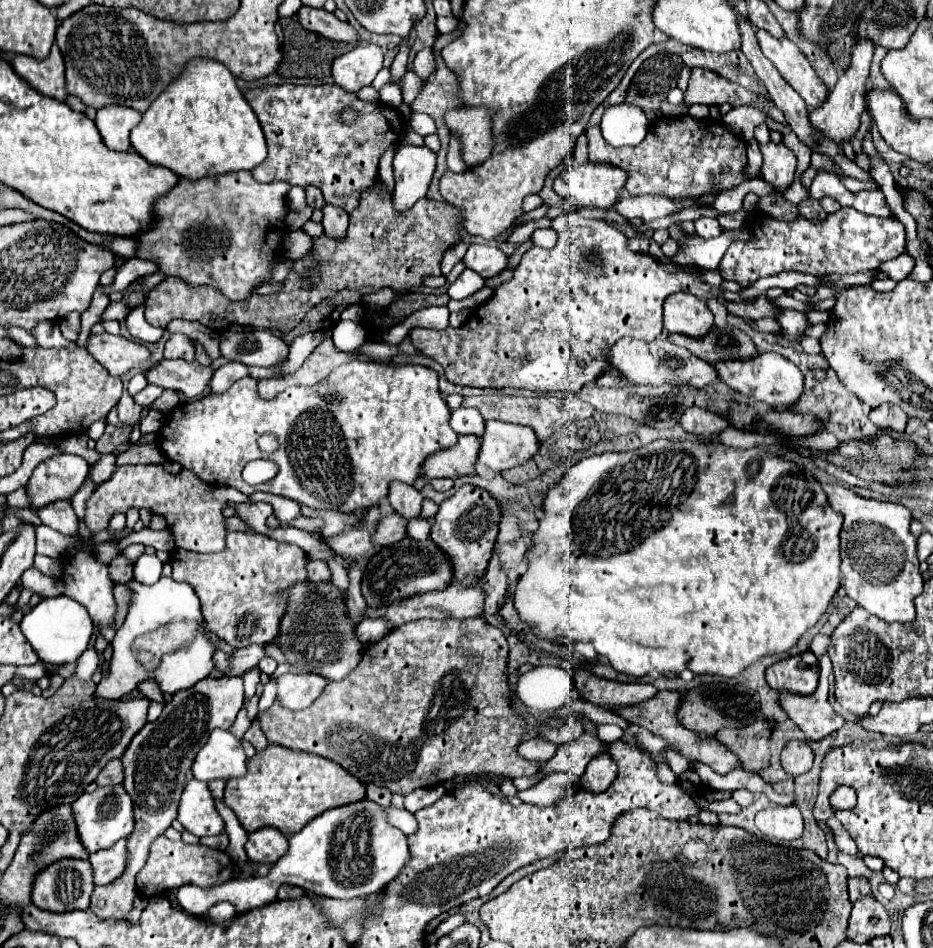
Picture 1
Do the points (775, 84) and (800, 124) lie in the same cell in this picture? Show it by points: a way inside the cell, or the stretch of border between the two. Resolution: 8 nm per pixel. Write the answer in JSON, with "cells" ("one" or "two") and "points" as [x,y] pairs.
{"cells":"one","points":[[789,102]]}

